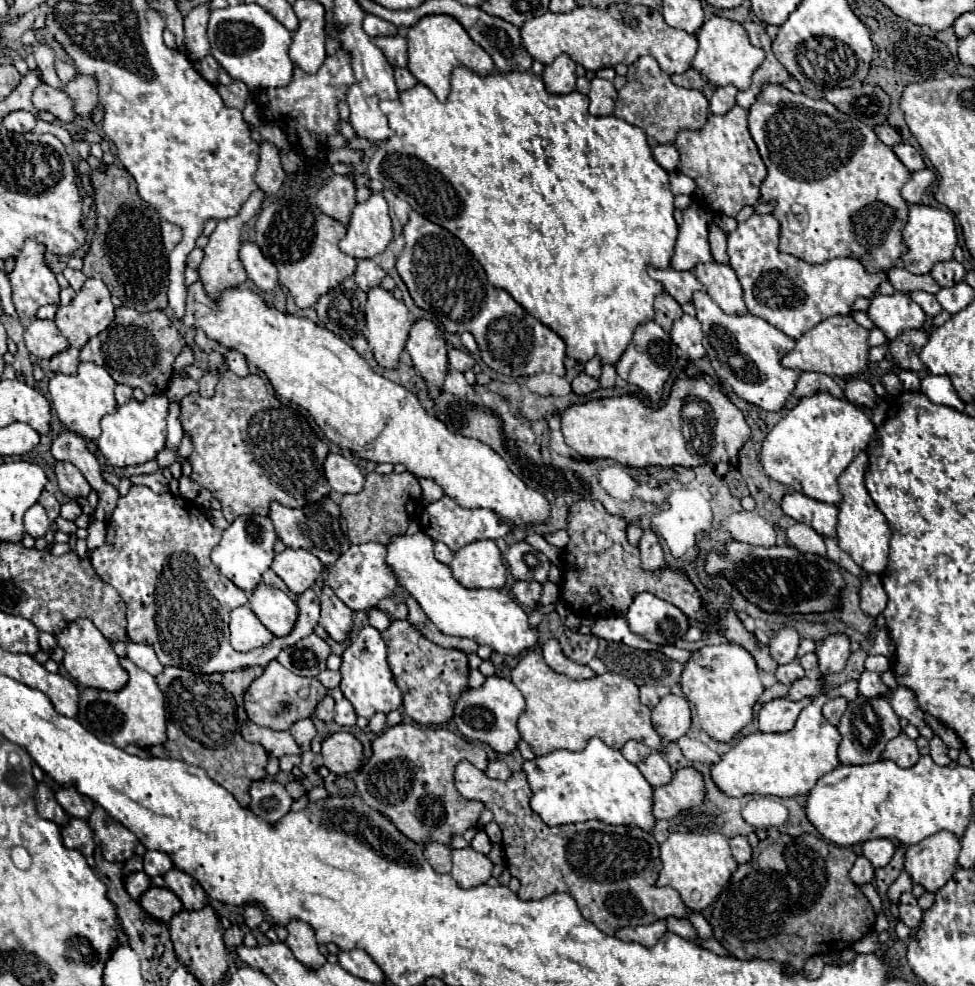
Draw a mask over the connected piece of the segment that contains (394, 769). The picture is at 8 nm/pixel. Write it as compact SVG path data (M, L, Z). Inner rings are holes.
M397 723L385 729L371 743L371 757L359 769L355 785L359 797L383 813L405 837L415 843L449 843L451 835L463 835L473 827L485 809L479 801L459 797L453 771L459 761L467 759L477 769L487 769L487 753L479 743L465 741L449 729L419 729L409 723Z

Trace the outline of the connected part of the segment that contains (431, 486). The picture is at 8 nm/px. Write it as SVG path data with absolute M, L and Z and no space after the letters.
M419 479L419 485L421 485L421 489L423 489L423 493L421 493L423 505L433 503L433 501L437 501L437 499L441 499L441 497L445 495L443 489L441 489L433 479Z

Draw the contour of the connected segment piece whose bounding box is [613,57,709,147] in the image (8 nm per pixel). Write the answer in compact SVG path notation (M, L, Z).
M639 57L627 73L627 83L619 91L619 99L615 103L615 117L639 127L645 131L649 145L673 143L681 129L701 129L709 115L709 101L697 89L677 87L669 81L669 75L663 73L653 61L653 57Z

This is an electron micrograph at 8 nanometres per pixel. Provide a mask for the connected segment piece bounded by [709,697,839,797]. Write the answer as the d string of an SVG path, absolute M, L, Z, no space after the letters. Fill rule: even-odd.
M815 697L797 717L797 723L787 733L763 733L755 731L739 739L729 753L721 755L721 761L711 765L711 779L727 797L743 797L747 793L773 795L773 797L797 797L809 793L813 781L829 773L839 765L837 745L839 733L829 725L823 715L823 697Z

